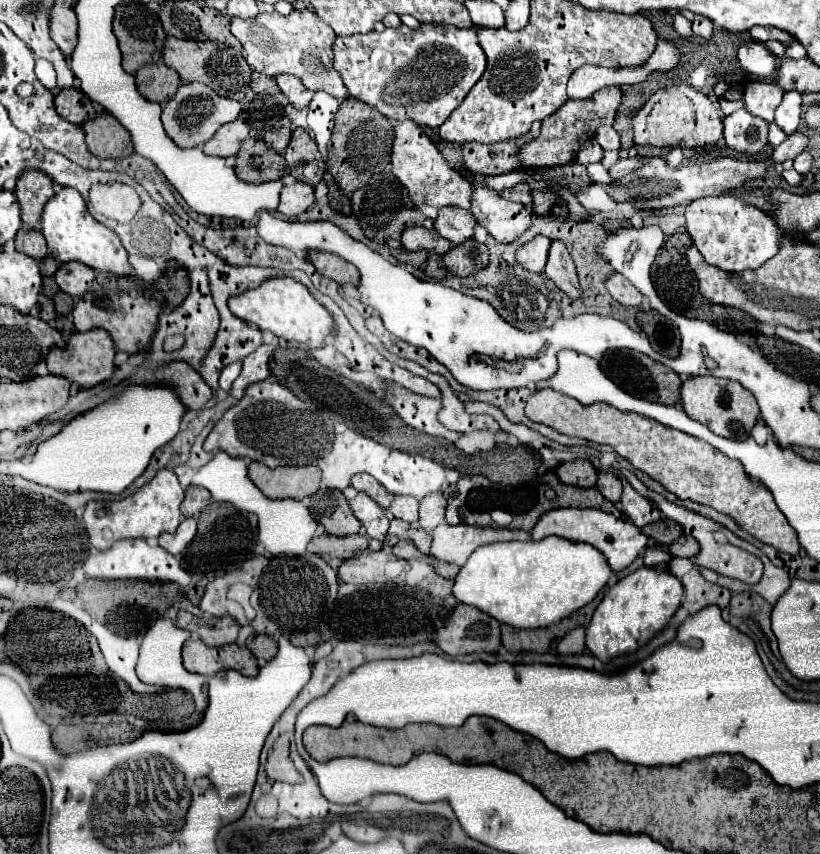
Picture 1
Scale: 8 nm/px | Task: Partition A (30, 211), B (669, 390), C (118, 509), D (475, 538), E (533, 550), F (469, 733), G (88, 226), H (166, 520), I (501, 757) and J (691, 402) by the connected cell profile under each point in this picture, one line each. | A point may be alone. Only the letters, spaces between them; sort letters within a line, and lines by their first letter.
A
B
C H
D
E
F I
G
J

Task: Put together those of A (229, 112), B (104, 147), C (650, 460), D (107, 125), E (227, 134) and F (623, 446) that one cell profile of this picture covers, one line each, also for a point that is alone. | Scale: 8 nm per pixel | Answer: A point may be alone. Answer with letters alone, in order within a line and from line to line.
A
B D
C F
E

